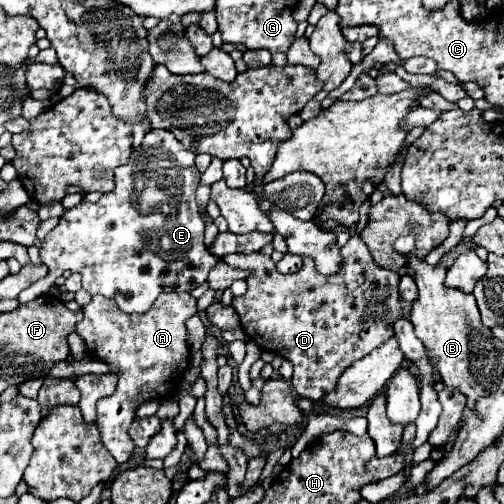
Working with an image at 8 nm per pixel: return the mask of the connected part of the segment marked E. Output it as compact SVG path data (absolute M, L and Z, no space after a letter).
M149 130L149 132L145 134L143 144L139 146L137 154L131 154L127 164L115 168L115 188L113 188L111 192L103 194L103 196L99 198L99 202L95 202L95 204L83 200L83 202L79 202L77 206L73 206L71 210L67 210L67 212L61 216L59 224L45 236L45 240L41 242L39 256L41 256L41 262L47 264L49 274L47 274L43 280L35 282L31 288L23 290L23 292L19 294L19 302L23 304L23 302L35 300L37 296L49 292L49 288L53 286L55 278L59 278L65 270L79 272L79 274L83 276L83 288L85 288L89 294L101 294L101 296L113 298L113 300L119 304L119 308L121 308L123 312L131 312L131 314L133 314L133 312L137 312L137 314L147 312L147 308L153 306L155 298L157 298L161 292L181 292L181 290L183 290L183 292L189 292L189 290L193 290L197 284L203 284L203 282L207 280L209 270L217 264L217 258L215 258L215 256L205 248L205 244L203 244L203 230L205 230L205 224L203 224L201 214L199 214L197 204L195 204L195 190L197 190L197 186L199 186L199 178L201 178L201 174L199 174L199 170L195 168L195 154L193 154L193 152L187 152L185 146L183 146L171 132L167 132L167 130Z

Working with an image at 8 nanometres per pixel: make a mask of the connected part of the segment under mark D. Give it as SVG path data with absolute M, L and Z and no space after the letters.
M359 236L349 238L341 250L341 256L343 266L335 276L321 276L311 258L303 258L303 266L295 274L279 274L271 256L265 256L261 252L231 254L223 258L229 266L251 270L251 276L247 278L247 292L239 298L233 298L231 302L239 314L241 328L255 344L259 344L261 350L269 350L273 354L277 352L293 364L293 390L299 396L311 398L313 402L319 402L323 394L335 388L335 380L339 380L339 372L343 372L343 368L349 368L351 362L361 360L379 344L387 342L391 338L391 320L397 320L401 316L401 298L397 292L399 274L377 266Z

